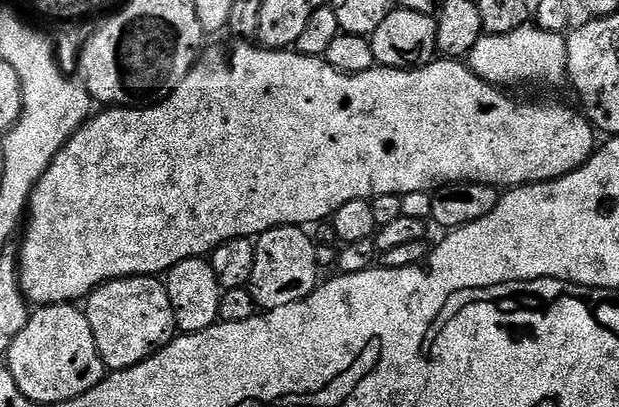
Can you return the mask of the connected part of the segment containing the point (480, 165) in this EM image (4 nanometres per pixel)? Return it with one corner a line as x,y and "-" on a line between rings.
253,41
233,42
237,43
230,47
210,46
197,60
191,73
183,77
179,89
167,98
152,105
113,105
98,110
78,130
81,134
81,159
69,157
73,155
70,139
67,145
63,145
29,198
27,222
23,227
25,240
19,250
19,274
21,291
30,304
37,307
49,307
53,303
76,304
112,279
126,279
132,275
161,277
179,265
179,261
212,256
216,247
232,239
253,239
276,227
305,227
309,223
318,225
332,220
333,214
343,209
347,201
372,201
380,195
433,193
450,183
486,183
498,189
546,183
579,169
599,146
598,132
580,110
572,111
565,103
524,103
506,88
483,81
468,65
456,59
441,57
412,69
378,65
367,73
344,75
324,58
302,55
296,49
268,51
265,47
256,47

